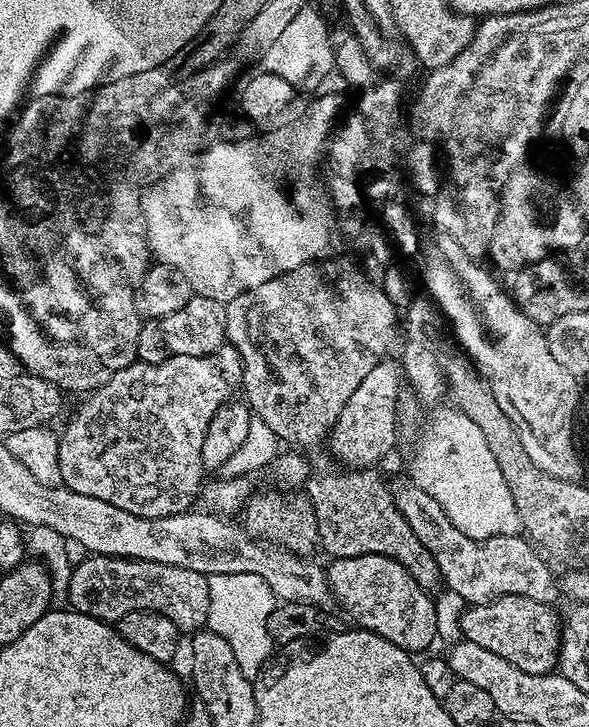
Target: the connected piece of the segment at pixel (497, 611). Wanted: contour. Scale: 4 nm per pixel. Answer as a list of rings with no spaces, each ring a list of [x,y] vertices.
[[[518,594],[488,598],[479,604],[465,607],[460,619],[460,635],[474,642],[474,646],[483,646],[485,650],[498,654],[498,658],[506,658],[510,666],[518,666],[518,670],[526,670],[526,674],[546,674],[557,667],[562,631],[561,613],[556,613],[552,607],[551,603]]]

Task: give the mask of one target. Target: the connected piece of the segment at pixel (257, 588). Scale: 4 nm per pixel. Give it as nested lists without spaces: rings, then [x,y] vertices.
[[[216,574],[208,576],[209,609],[207,631],[224,638],[238,661],[244,677],[254,680],[273,655],[274,642],[269,636],[268,620],[278,603],[266,580],[258,574]]]

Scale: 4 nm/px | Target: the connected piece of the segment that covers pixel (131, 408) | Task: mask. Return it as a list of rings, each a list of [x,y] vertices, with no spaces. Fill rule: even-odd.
[[[227,342],[209,356],[169,356],[166,362],[157,364],[137,362],[126,366],[126,370],[118,370],[118,374],[114,374],[114,378],[110,378],[110,382],[106,382],[100,388],[95,388],[94,391],[87,393],[86,398],[81,399],[84,401],[77,406],[76,413],[69,418],[64,433],[59,433],[56,445],[58,446],[58,466],[63,487],[74,490],[78,494],[90,494],[90,498],[102,498],[102,502],[110,502],[110,506],[118,506],[118,510],[130,510],[130,514],[138,514],[142,518],[162,518],[189,511],[193,507],[192,499],[198,496],[205,483],[206,469],[202,462],[202,438],[206,426],[210,424],[210,418],[216,411],[233,399],[235,392],[232,391],[235,388],[237,391],[241,387],[243,379],[242,358],[238,354],[238,350]]]

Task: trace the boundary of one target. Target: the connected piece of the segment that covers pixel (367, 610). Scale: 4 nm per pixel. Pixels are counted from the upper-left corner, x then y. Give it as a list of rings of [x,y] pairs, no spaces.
[[[362,554],[354,558],[338,556],[331,563],[326,571],[332,599],[338,608],[340,604],[341,610],[352,619],[355,627],[378,634],[386,638],[386,642],[394,642],[394,646],[409,654],[429,651],[427,648],[432,640],[437,639],[436,601],[427,589],[410,578],[401,564],[378,554]]]

